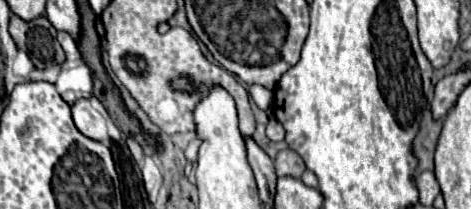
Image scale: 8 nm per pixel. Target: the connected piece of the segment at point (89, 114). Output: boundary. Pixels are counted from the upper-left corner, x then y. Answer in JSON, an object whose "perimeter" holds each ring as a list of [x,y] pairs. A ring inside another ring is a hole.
{"perimeter":[[[85,98],[77,100],[71,110],[73,110],[73,120],[75,120],[75,126],[79,128],[79,132],[83,132],[87,138],[97,140],[97,142],[111,140],[109,132],[107,132],[109,118],[91,100],[85,100]]]}

